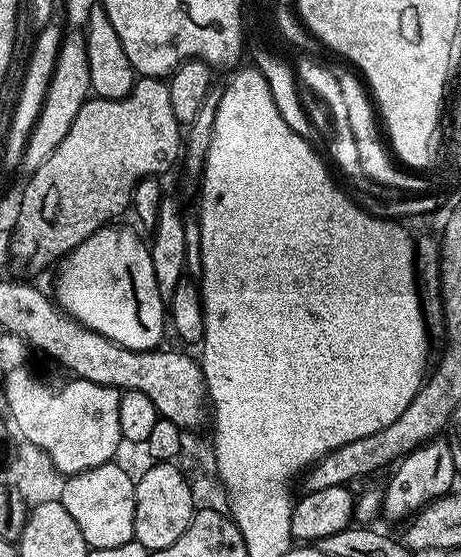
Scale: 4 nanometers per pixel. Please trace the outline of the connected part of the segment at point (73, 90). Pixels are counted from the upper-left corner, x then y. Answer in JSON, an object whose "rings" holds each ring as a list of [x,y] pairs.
{"rings":[[[77,29],[63,36],[60,41],[60,51],[56,54],[56,64],[52,70],[52,80],[48,86],[48,92],[44,98],[44,104],[40,110],[38,121],[28,138],[28,144],[24,150],[22,164],[25,172],[34,172],[40,165],[45,164],[46,159],[54,153],[54,149],[66,138],[70,131],[70,125],[74,123],[78,111],[82,109],[92,95],[90,85],[90,61],[86,57],[86,41],[83,30]]]}

